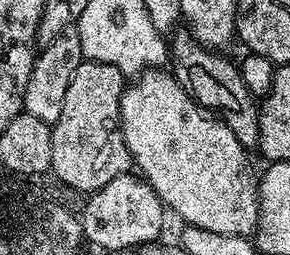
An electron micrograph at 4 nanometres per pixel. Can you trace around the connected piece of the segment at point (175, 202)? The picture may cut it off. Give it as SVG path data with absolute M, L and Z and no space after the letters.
M152 69L143 71L126 86L125 92L121 95L121 132L123 133L123 141L129 150L130 160L135 164L136 170L140 172L145 182L151 185L151 189L155 189L155 193L161 198L166 208L172 214L174 211L182 219L180 221L182 224L198 227L199 229L211 229L211 233L231 233L232 235L246 237L252 236L256 232L259 218L259 179L256 174L253 176L253 171L249 168L248 161L245 160L247 148L239 141L239 137L235 137L235 133L231 133L231 129L227 129L225 123L197 104L181 88L181 84L173 78L168 70Z

